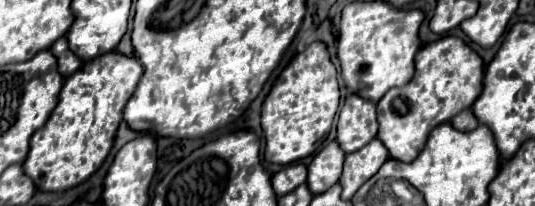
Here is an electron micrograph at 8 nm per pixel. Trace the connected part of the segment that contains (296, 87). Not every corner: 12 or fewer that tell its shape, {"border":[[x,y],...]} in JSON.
{"border":[[312,42],[262,106],[266,162],[318,150],[338,112],[336,66]]}

